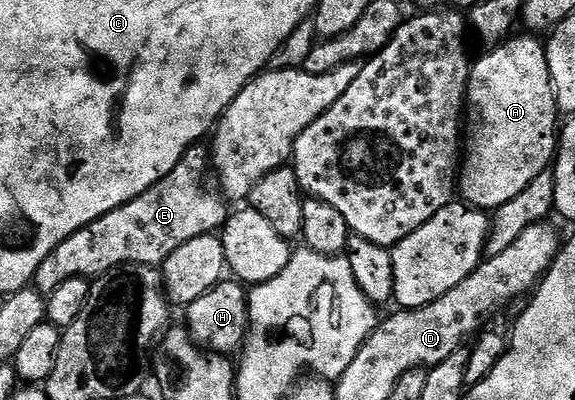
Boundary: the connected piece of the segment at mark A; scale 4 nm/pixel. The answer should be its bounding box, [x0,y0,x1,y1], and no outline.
[458,35,558,213]

